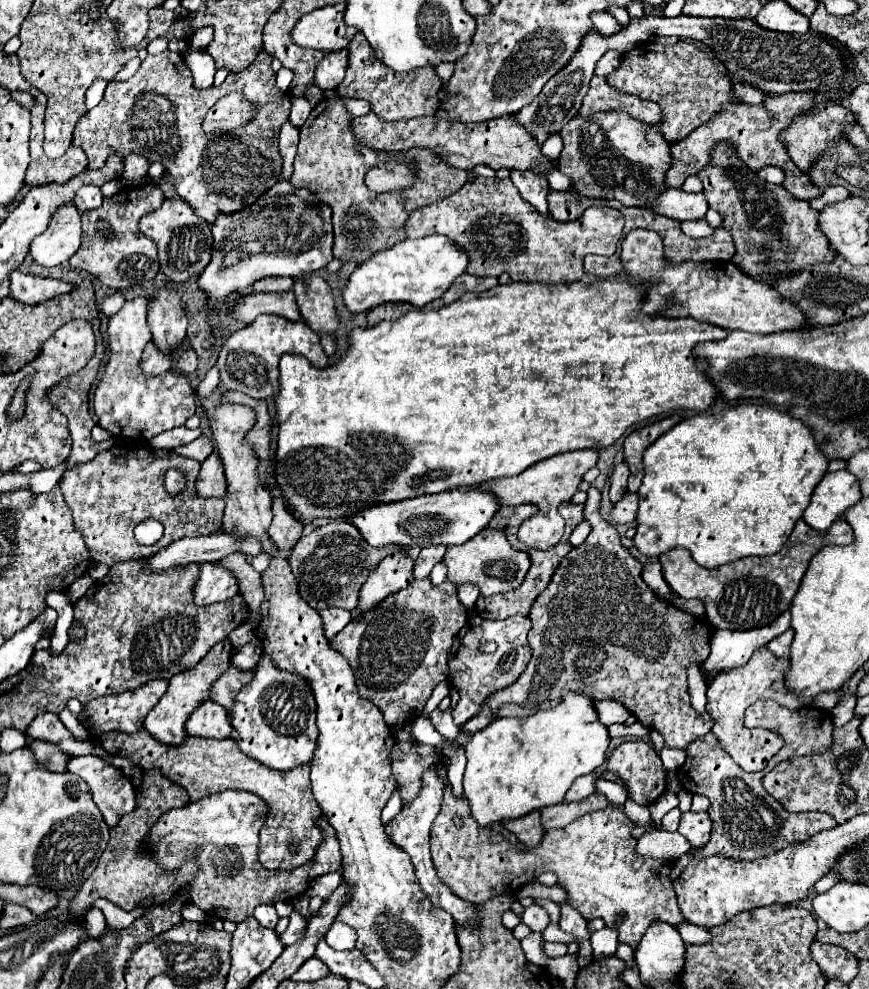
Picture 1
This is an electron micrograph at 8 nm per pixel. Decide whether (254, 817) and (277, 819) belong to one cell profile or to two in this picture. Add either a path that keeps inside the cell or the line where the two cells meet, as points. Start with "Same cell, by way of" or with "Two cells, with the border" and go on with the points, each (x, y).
Two cells, with the border (224, 792), (228, 790), (245, 790), (259, 796), (268, 806), (267, 818), (259, 833), (258, 857)

